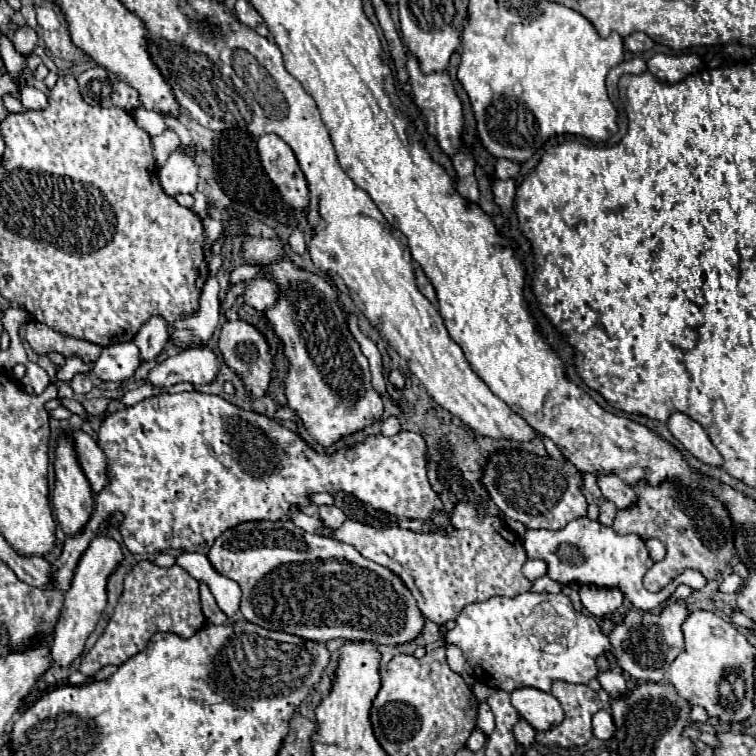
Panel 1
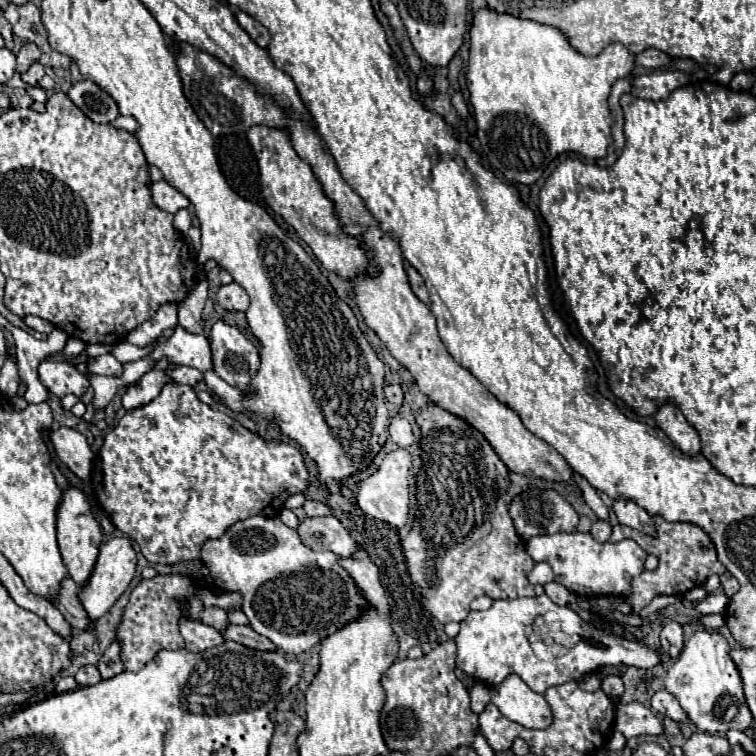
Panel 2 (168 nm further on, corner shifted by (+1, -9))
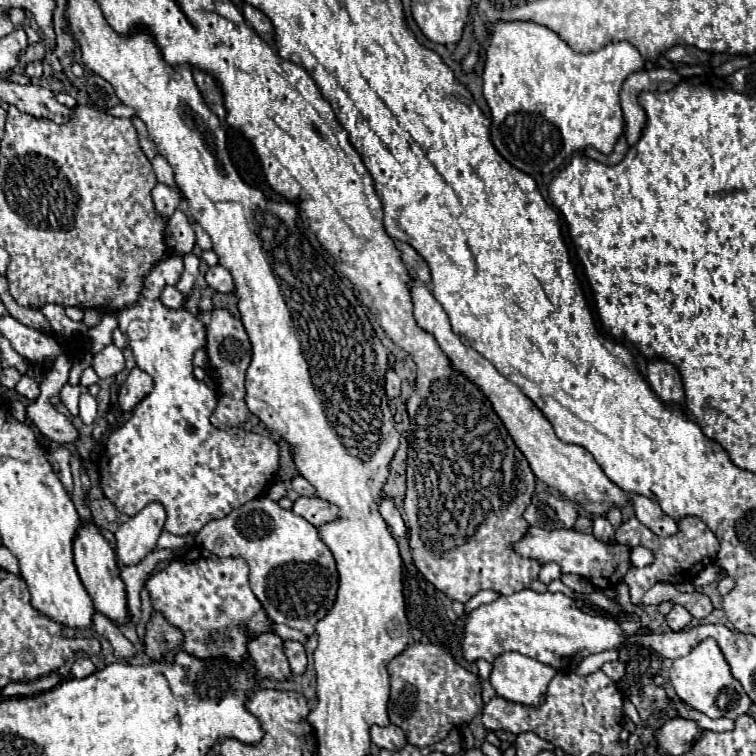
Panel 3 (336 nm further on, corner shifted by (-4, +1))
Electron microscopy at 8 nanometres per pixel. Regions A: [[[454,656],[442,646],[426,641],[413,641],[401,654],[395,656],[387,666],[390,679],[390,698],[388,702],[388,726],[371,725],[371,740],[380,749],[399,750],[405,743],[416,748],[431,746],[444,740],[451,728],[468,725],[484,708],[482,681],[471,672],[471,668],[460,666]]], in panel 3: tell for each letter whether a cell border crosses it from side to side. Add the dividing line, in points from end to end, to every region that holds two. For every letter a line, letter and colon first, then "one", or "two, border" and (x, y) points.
A: two, border (390, 723), (394, 723), (404, 733), (407, 742)

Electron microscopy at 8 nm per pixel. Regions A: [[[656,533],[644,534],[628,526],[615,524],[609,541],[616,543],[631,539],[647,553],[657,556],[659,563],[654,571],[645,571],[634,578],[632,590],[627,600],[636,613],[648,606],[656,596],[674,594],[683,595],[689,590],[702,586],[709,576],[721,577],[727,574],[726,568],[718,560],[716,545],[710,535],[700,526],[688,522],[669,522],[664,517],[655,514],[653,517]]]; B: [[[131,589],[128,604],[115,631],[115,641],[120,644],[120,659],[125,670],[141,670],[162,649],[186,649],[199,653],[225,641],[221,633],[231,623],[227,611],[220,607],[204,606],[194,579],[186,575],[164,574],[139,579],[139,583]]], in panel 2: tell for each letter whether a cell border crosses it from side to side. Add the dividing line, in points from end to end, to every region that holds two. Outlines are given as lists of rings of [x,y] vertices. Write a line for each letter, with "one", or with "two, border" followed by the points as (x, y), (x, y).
A: one
B: two, border (221, 632), (204, 622), (183, 615), (179, 619), (178, 629), (185, 648)

